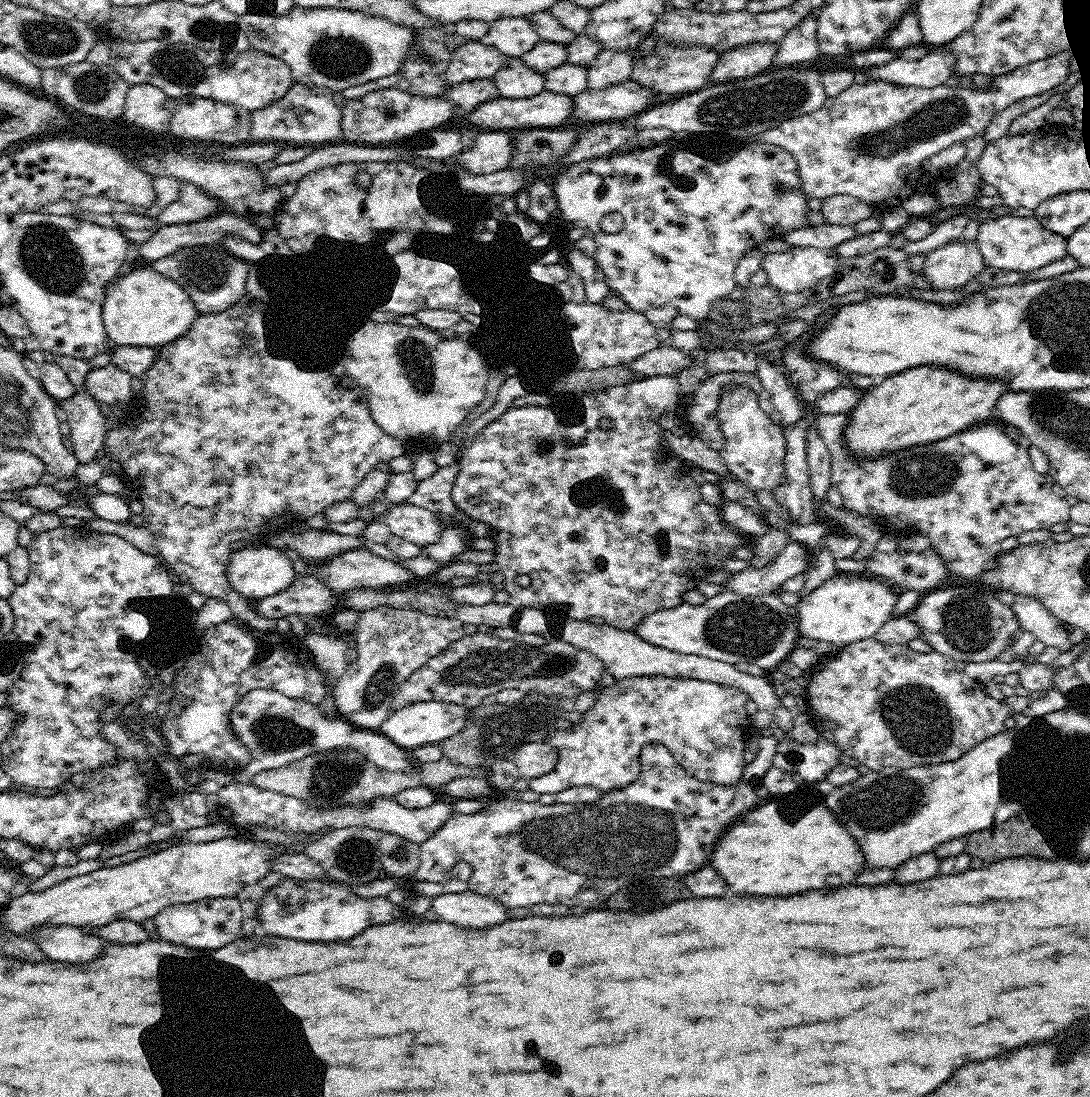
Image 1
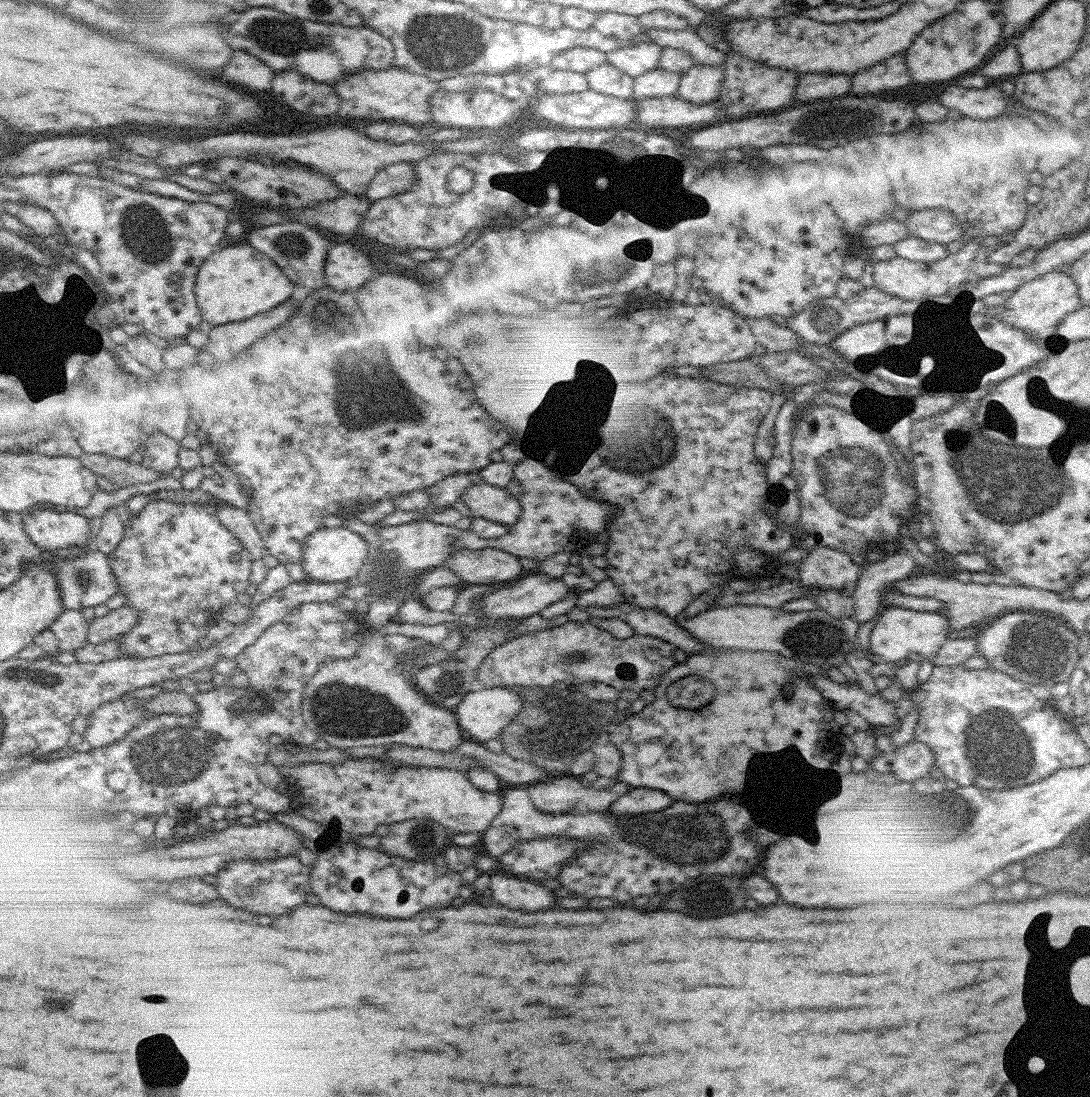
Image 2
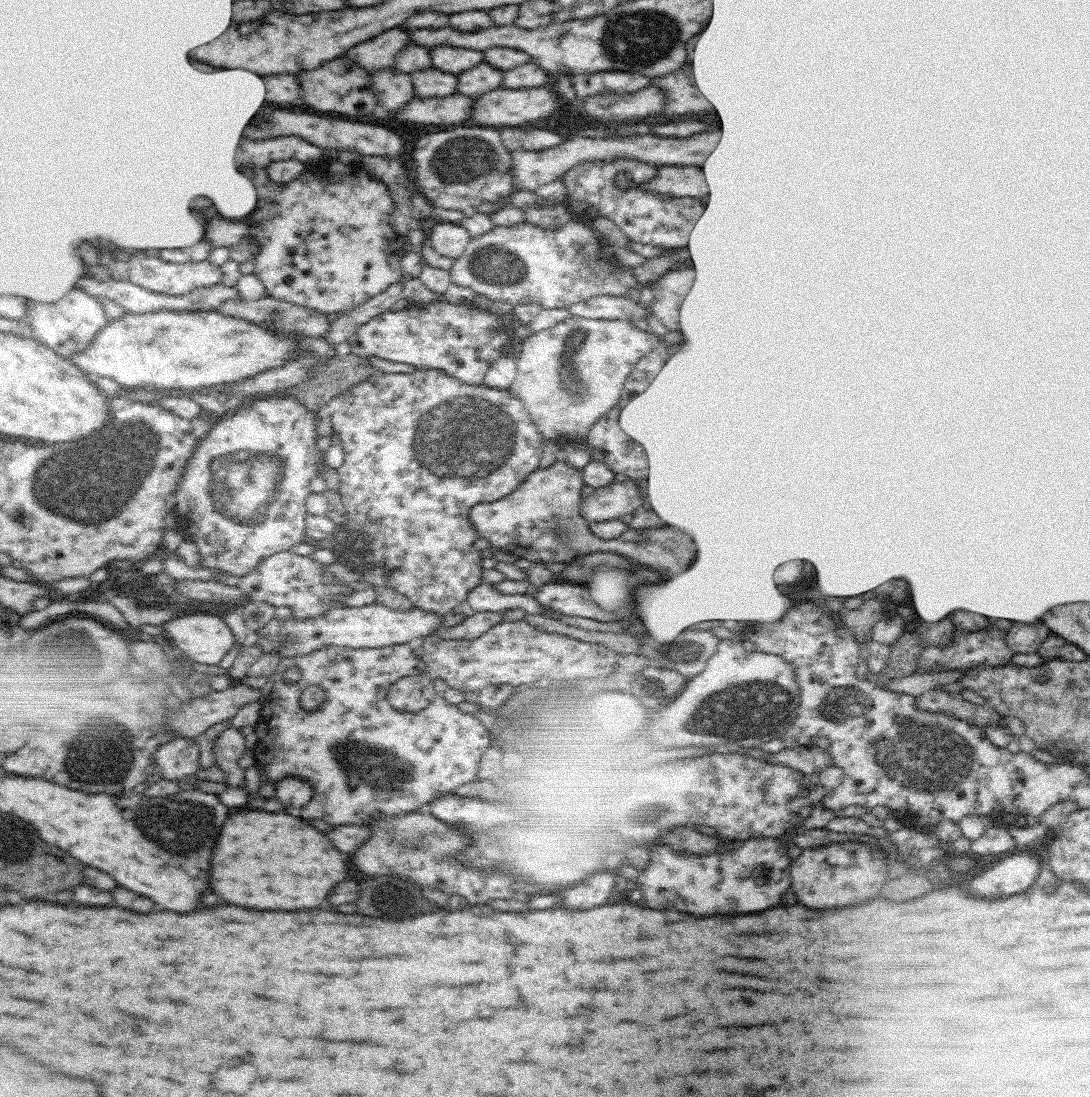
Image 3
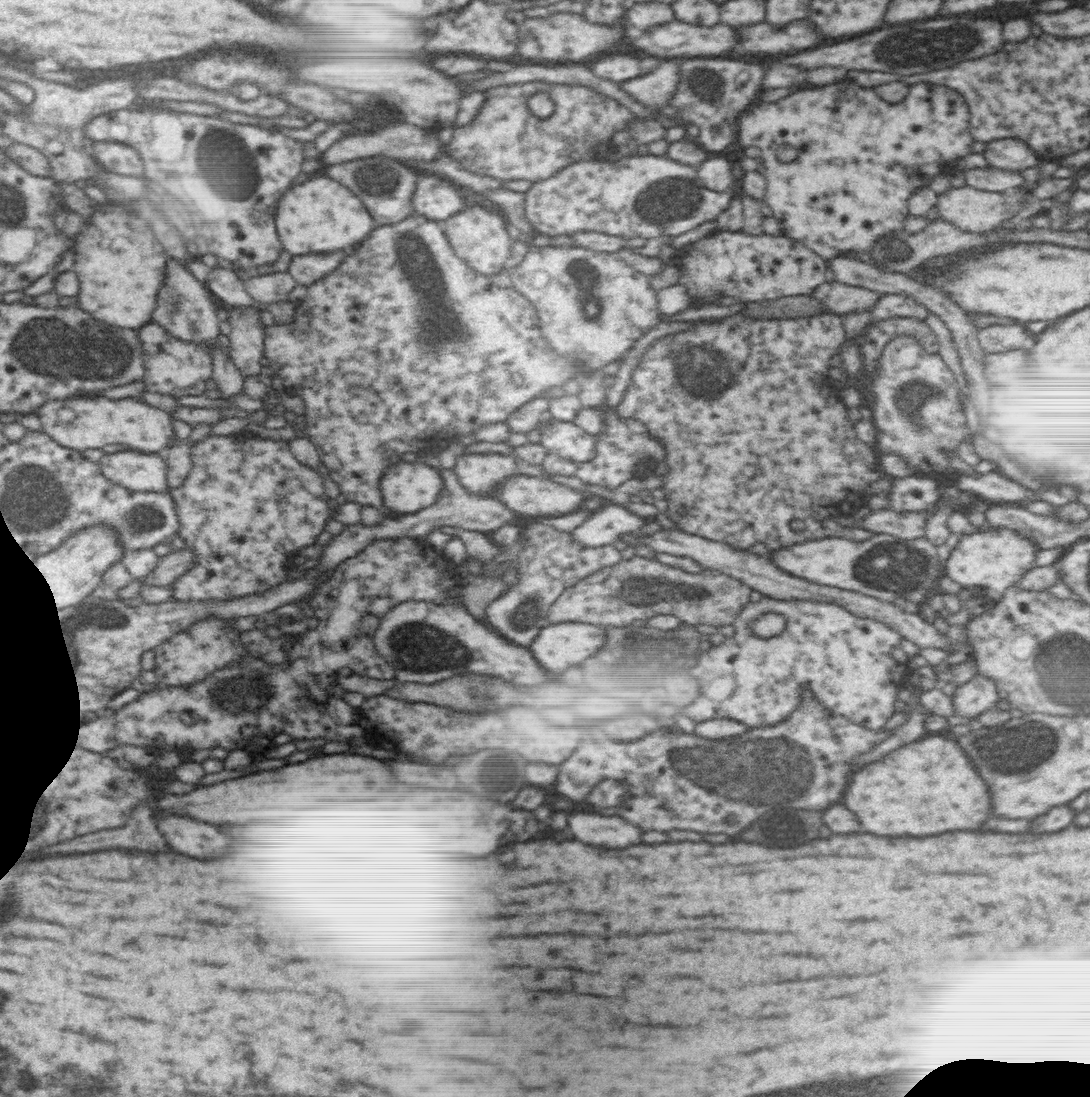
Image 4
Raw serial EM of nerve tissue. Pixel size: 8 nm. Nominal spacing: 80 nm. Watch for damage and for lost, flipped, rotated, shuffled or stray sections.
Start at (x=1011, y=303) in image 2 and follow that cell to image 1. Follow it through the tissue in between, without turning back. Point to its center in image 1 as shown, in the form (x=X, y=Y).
(x=950, y=268)

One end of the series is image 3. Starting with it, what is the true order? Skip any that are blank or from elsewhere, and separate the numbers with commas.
3, 2, 4, 1

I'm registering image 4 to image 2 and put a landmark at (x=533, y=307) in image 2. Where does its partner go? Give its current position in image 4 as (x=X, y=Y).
(x=600, y=241)

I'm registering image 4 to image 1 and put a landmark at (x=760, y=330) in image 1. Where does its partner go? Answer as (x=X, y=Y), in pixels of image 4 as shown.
(x=931, y=270)

